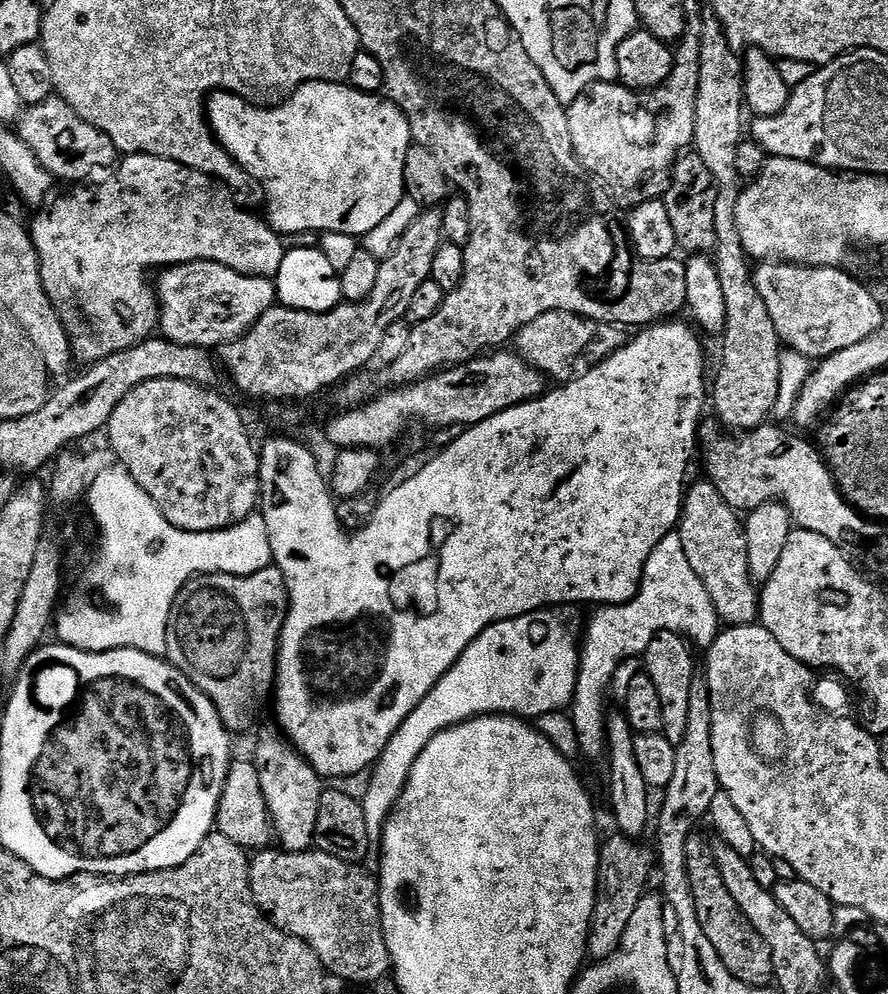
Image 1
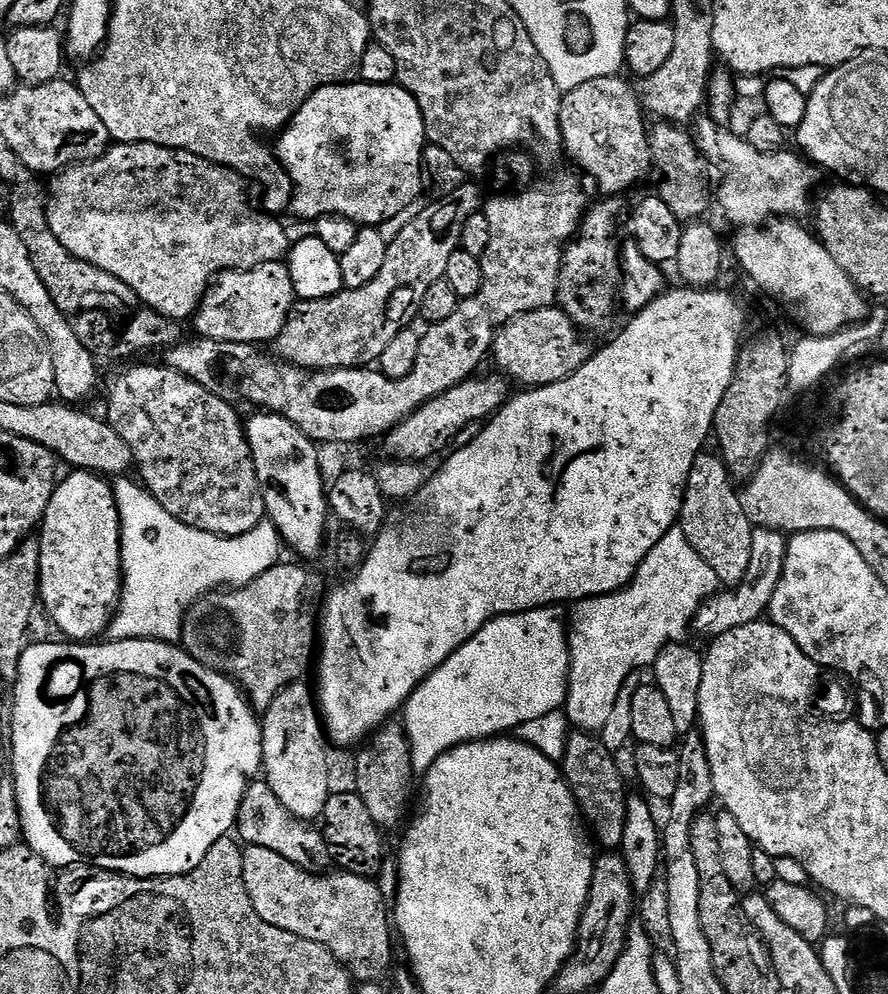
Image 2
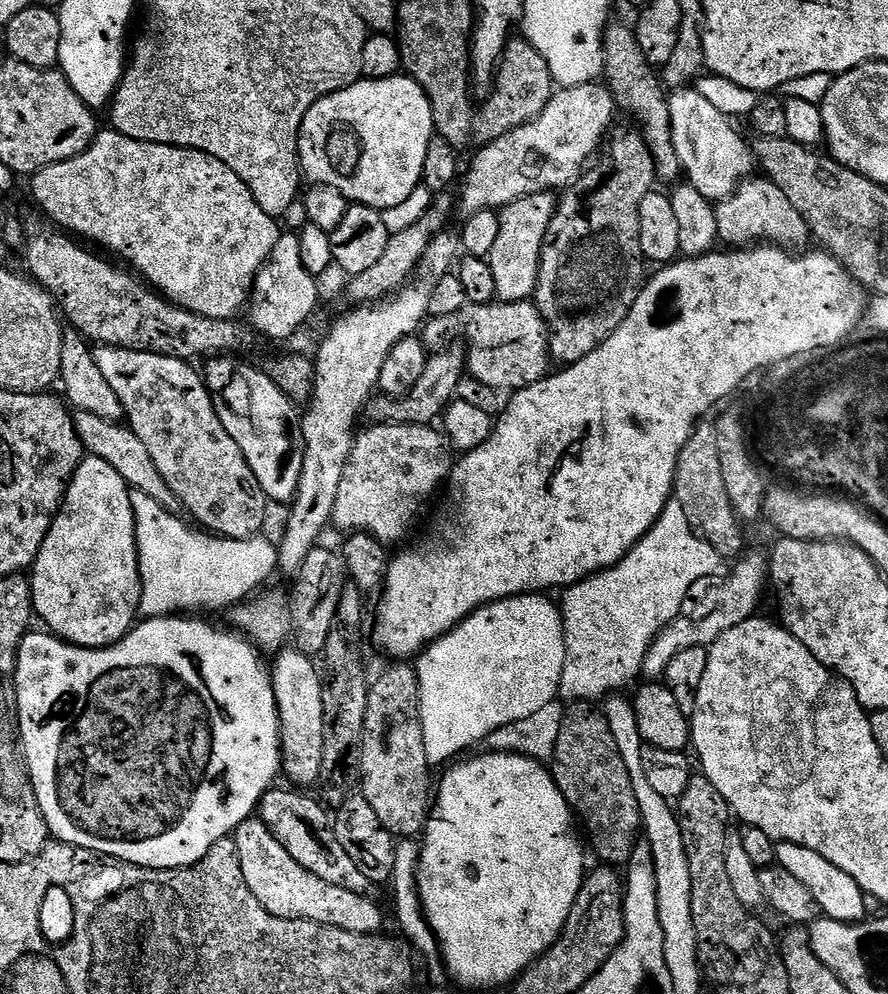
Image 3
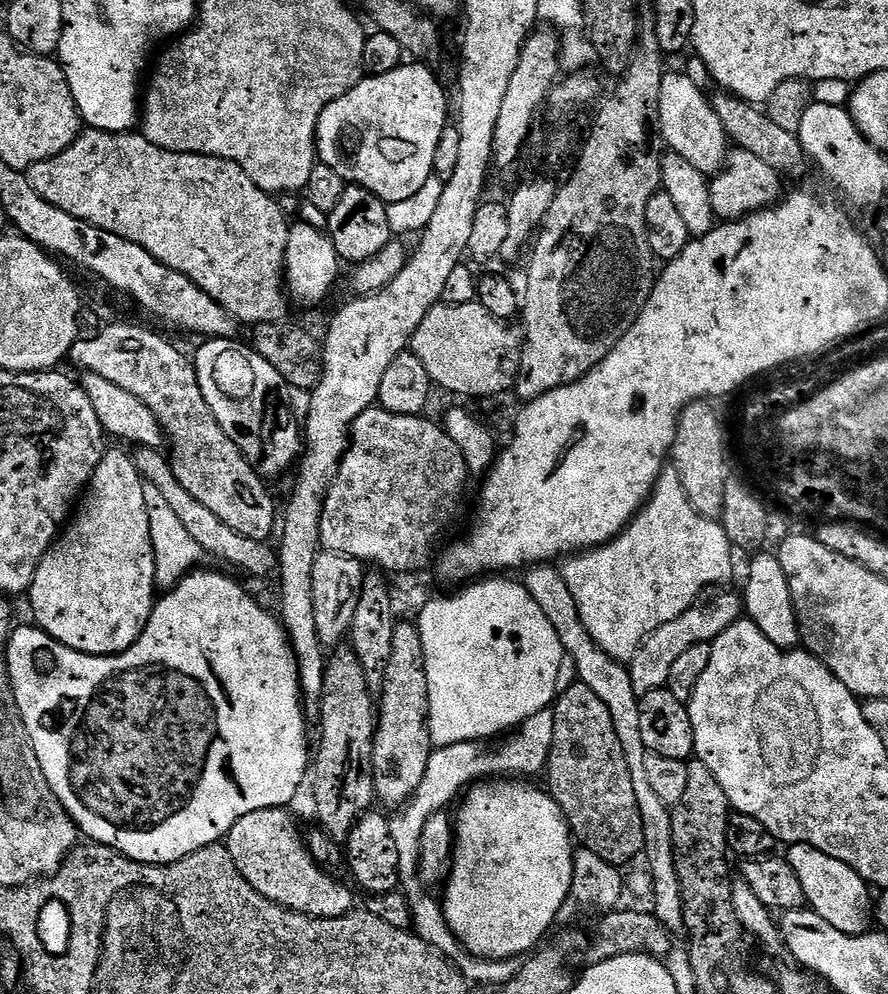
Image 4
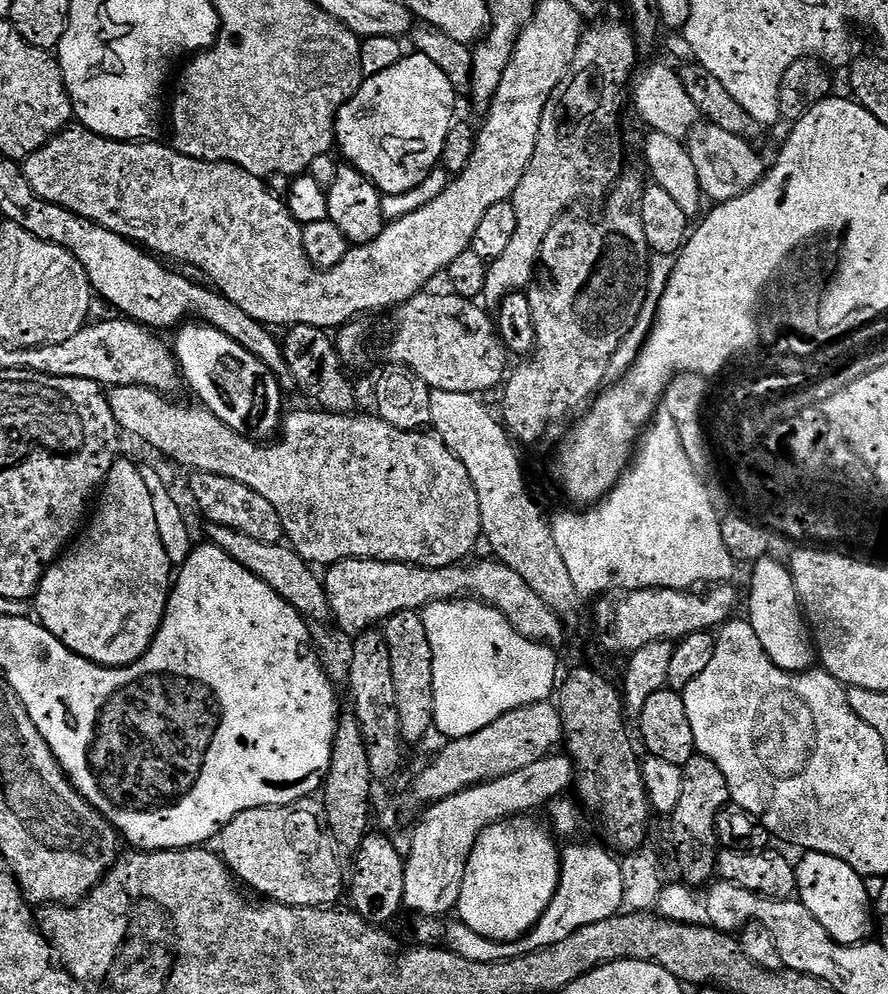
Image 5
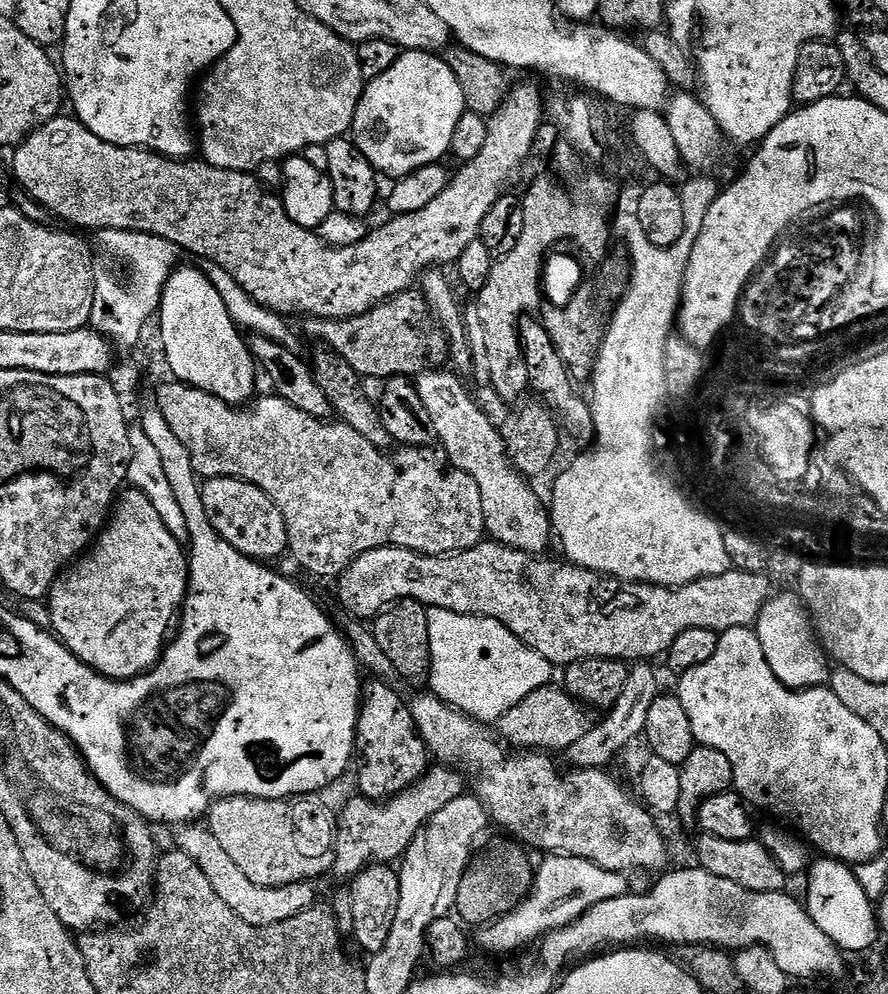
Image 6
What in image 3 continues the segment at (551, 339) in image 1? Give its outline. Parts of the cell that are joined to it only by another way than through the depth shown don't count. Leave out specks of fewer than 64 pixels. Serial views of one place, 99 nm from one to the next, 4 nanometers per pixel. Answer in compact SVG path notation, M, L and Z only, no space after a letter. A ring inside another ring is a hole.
M519 300L513 304L503 302L493 302L472 306L459 317L437 316L429 319L422 328L422 341L428 350L440 350L449 343L448 332L456 328L456 323L460 323L460 328L464 331L464 336L468 339L466 343L466 372L469 377L473 376L480 384L485 384L488 388L501 388L505 394L521 388L529 388L531 384L537 384L549 375L553 367L552 345L548 334L548 324L542 318L542 314L537 310L535 303L528 300Z

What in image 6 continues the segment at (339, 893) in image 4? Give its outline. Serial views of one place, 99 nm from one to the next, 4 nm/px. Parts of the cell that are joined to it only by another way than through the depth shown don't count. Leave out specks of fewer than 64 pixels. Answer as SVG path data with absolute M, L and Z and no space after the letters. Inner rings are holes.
M230 796L216 801L206 818L209 832L221 843L238 870L258 886L307 883L328 874L335 860L335 821L316 798L254 799Z

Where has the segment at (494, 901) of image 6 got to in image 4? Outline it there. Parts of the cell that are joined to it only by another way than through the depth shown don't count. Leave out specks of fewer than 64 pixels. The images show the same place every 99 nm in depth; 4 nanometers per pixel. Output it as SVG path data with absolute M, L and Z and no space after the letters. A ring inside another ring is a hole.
M493 778L487 782L473 784L467 789L459 805L460 817L457 815L454 820L452 865L442 888L444 891L442 903L450 930L460 939L464 949L473 956L481 956L487 960L505 960L531 953L541 943L539 940L551 930L552 923L560 920L560 911L568 900L570 886L574 882L574 837L572 831L568 829L568 820L562 814L558 802L554 802L554 798L549 796L543 787L535 788L532 784L535 783L525 782L520 778Z

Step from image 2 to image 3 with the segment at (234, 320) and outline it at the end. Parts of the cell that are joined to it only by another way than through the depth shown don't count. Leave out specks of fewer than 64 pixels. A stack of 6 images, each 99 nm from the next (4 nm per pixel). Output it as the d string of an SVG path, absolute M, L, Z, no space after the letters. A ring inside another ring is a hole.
M281 235L280 241L274 246L270 258L265 262L264 269L256 276L254 291L250 297L250 312L252 308L252 320L250 324L261 337L269 336L272 340L288 340L312 315L316 312L316 303L320 300L320 288L317 277L306 270L302 262L302 246L299 235Z

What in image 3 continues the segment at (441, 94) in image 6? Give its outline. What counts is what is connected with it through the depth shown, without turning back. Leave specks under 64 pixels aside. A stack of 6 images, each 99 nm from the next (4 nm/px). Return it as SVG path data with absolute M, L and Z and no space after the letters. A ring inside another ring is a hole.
M397 74L390 78L382 78L381 80L362 78L358 83L346 86L329 96L324 96L318 102L314 102L314 106L310 106L310 110L302 122L302 130L300 131L300 171L303 179L309 185L315 186L321 184L322 186L334 186L353 205L361 204L364 207L372 207L379 210L399 206L402 202L406 201L406 198L410 197L410 194L414 193L416 187L422 184L424 167L426 166L426 152L430 150L430 142L435 131L432 103L417 80L412 79L407 74Z

